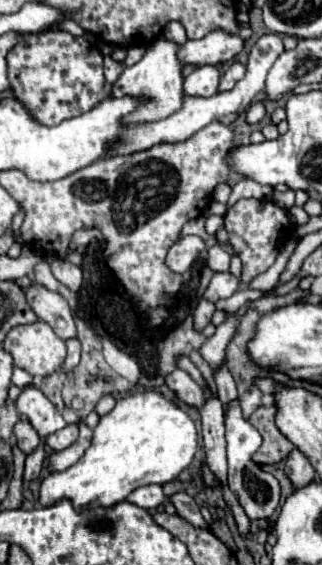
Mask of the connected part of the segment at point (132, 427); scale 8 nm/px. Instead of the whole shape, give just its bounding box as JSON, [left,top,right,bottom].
[39,390,197,508]

